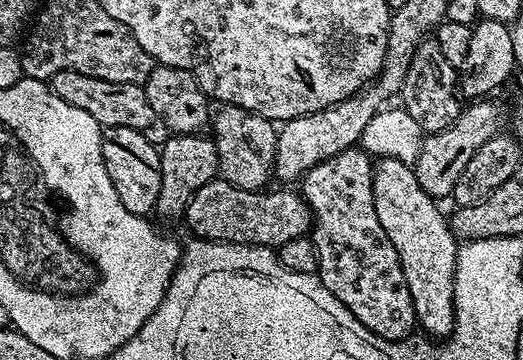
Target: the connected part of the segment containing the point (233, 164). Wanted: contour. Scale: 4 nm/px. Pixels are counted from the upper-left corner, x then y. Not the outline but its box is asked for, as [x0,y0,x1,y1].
[211,105,277,191]

